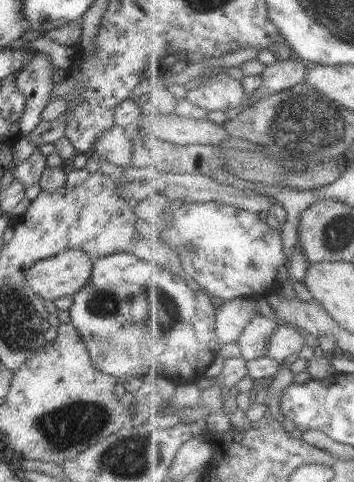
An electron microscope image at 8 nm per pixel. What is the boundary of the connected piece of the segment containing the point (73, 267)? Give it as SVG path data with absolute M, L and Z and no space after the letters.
M66 249L49 259L37 261L25 271L25 282L36 295L44 300L57 300L66 295L74 295L89 281L94 258L78 249Z

